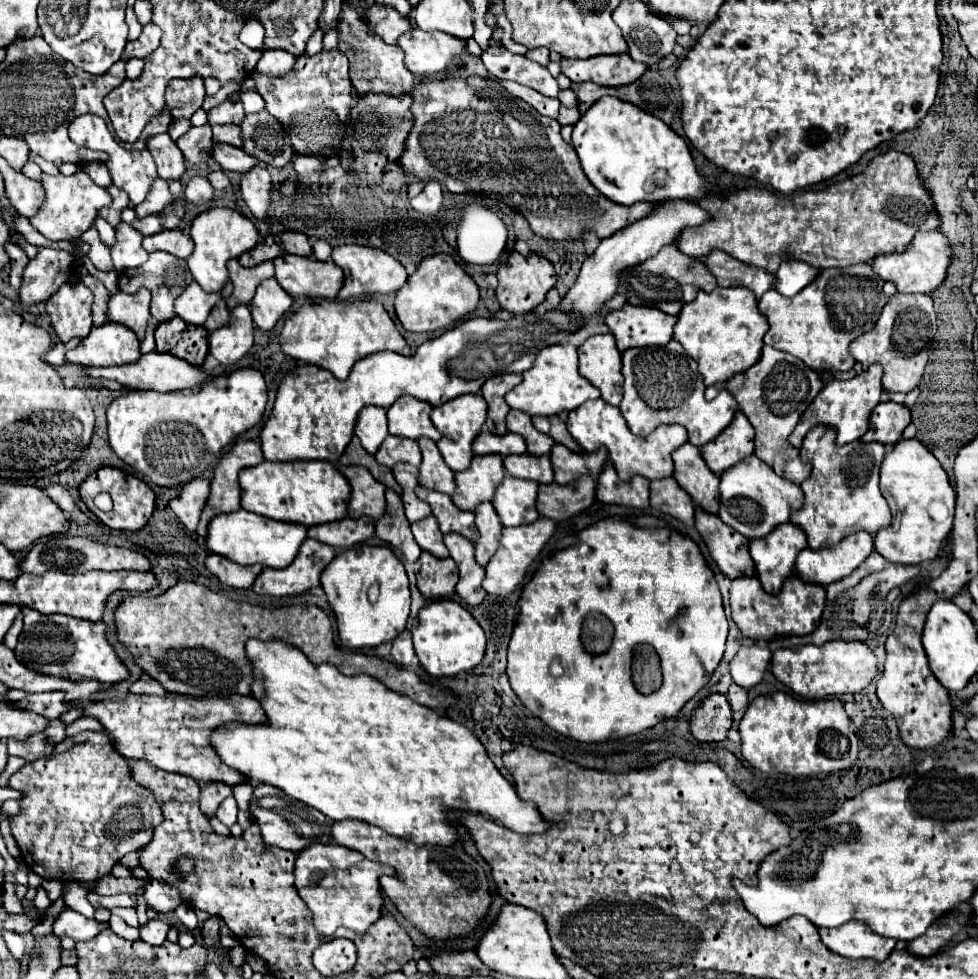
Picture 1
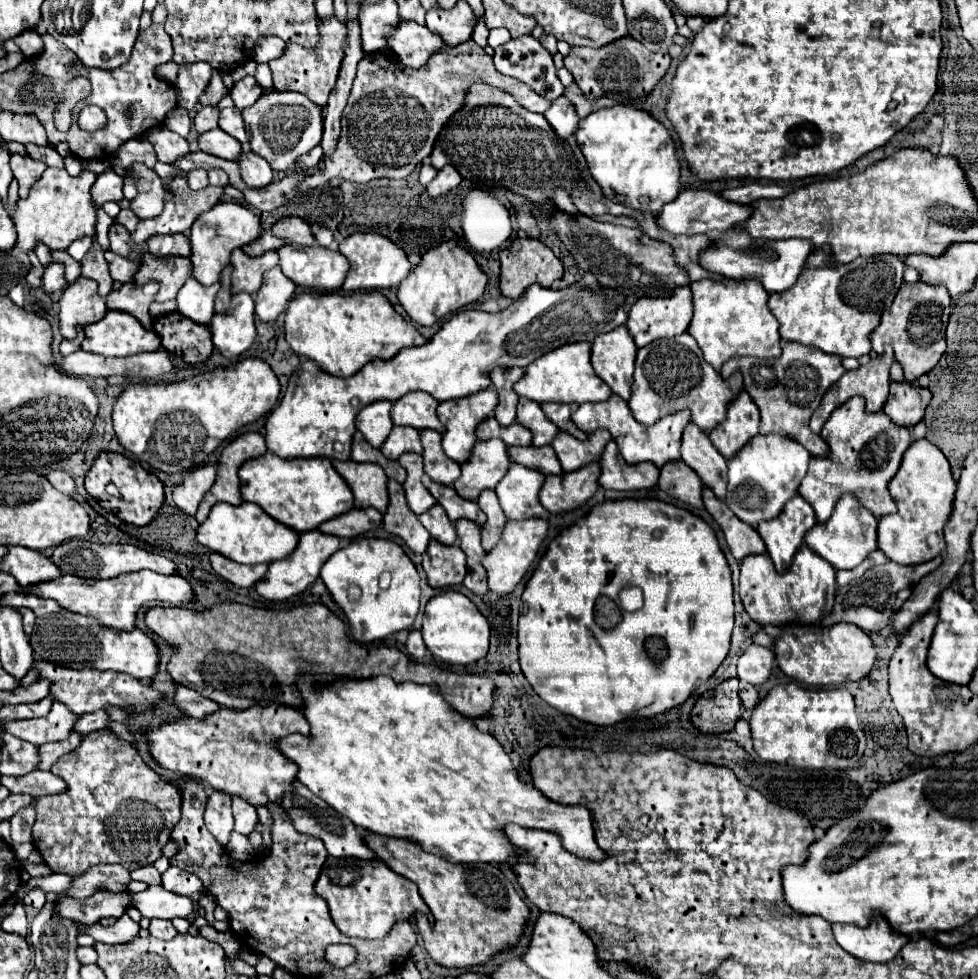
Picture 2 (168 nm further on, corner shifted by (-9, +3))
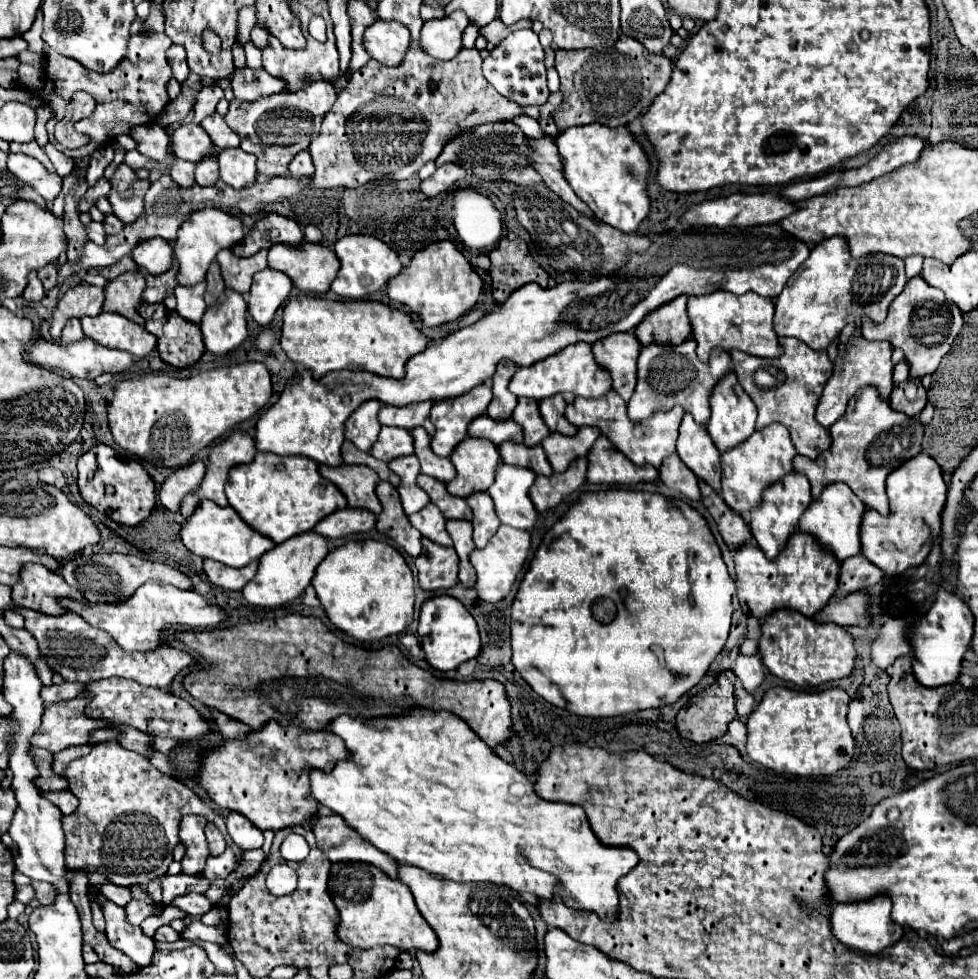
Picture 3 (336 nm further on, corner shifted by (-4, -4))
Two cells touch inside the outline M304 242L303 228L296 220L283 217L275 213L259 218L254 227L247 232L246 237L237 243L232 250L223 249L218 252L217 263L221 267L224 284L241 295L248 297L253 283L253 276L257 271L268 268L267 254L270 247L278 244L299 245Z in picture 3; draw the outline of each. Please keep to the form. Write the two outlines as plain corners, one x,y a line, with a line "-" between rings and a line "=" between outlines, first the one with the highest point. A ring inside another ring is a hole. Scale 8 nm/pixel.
275,213
259,218
246,237
232,248
237,257
252,257
258,251
278,244
299,245
304,242
303,228
296,220
=
228,249
218,252
216,260
221,267
225,286
248,297
253,283
253,276
257,271
268,268
267,254
268,250
261,250
258,251
257,255
243,258
233,255
232,250

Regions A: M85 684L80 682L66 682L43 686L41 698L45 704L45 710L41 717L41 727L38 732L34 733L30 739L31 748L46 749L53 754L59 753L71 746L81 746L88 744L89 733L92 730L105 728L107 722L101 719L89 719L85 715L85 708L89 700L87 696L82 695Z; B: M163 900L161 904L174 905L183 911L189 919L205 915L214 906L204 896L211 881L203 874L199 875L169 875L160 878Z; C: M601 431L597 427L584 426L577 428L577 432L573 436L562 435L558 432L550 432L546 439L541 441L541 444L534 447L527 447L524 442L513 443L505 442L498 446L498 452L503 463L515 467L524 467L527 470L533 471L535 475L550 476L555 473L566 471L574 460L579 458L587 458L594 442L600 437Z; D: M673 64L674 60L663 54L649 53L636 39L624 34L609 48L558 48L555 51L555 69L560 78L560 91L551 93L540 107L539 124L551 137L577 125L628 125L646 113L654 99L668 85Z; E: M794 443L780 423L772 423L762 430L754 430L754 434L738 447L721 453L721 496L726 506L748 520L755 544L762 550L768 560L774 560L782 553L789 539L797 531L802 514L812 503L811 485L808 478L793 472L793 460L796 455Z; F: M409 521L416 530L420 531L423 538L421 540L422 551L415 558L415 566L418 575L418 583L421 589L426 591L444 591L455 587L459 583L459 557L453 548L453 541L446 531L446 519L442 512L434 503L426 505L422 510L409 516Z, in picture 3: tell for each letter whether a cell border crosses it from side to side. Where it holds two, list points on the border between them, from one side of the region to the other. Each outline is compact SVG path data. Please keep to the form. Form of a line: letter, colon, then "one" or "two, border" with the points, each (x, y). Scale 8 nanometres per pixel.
A: two, border (81, 695), (60, 700), (45, 707)
B: two, border (203, 894), (194, 892), (182, 894), (169, 904)
C: two, border (541, 444), (540, 446), (553, 471)
D: two, border (561, 91), (562, 102), (554, 114), (554, 121), (559, 131)
E: two, border (792, 472), (774, 482), (763, 492), (761, 502), (749, 514), (749, 519)
F: two, border (423, 537), (426, 536), (438, 544), (452, 547)

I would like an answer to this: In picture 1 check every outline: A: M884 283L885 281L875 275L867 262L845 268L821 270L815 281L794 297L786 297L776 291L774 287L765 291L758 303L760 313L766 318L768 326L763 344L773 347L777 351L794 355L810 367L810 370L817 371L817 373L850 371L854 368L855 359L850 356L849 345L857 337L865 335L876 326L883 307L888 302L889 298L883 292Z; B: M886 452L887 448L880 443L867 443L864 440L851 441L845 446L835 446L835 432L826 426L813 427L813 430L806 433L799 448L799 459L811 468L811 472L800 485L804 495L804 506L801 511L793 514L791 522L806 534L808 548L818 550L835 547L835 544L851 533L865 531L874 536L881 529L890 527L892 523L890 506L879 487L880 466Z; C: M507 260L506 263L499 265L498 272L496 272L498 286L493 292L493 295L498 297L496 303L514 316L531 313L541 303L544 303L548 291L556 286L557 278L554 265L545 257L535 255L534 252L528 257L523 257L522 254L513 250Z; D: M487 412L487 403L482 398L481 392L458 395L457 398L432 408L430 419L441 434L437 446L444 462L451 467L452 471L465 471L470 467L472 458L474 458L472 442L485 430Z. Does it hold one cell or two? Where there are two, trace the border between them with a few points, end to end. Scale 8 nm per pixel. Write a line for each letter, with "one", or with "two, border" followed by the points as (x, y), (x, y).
A: one
B: one
C: one
D: one

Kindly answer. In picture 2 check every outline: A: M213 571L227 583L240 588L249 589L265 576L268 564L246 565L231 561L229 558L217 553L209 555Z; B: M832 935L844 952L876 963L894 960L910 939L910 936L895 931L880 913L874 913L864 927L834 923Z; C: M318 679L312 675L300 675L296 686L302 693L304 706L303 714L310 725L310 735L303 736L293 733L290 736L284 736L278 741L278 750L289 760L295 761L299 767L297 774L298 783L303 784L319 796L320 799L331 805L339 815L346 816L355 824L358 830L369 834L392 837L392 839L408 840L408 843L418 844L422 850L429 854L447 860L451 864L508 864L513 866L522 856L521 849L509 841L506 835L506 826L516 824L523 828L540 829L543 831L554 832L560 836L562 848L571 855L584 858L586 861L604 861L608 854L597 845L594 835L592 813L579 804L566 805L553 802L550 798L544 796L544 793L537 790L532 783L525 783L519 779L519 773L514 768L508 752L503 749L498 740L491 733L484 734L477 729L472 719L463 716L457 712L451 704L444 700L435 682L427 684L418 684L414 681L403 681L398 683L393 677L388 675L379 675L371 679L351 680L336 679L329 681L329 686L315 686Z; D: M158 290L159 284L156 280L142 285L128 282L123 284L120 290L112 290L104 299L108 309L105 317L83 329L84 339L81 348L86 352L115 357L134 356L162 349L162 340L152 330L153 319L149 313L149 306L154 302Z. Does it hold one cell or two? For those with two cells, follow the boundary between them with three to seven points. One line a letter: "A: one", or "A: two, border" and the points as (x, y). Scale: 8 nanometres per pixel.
A: one
B: one
C: one
D: two, border (108, 310), (118, 309), (126, 311), (143, 326), (151, 330)

